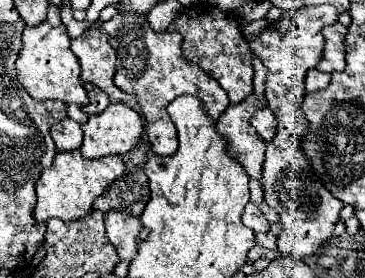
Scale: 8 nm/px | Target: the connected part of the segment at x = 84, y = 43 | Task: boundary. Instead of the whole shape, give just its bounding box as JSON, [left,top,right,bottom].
[71,28,135,104]

